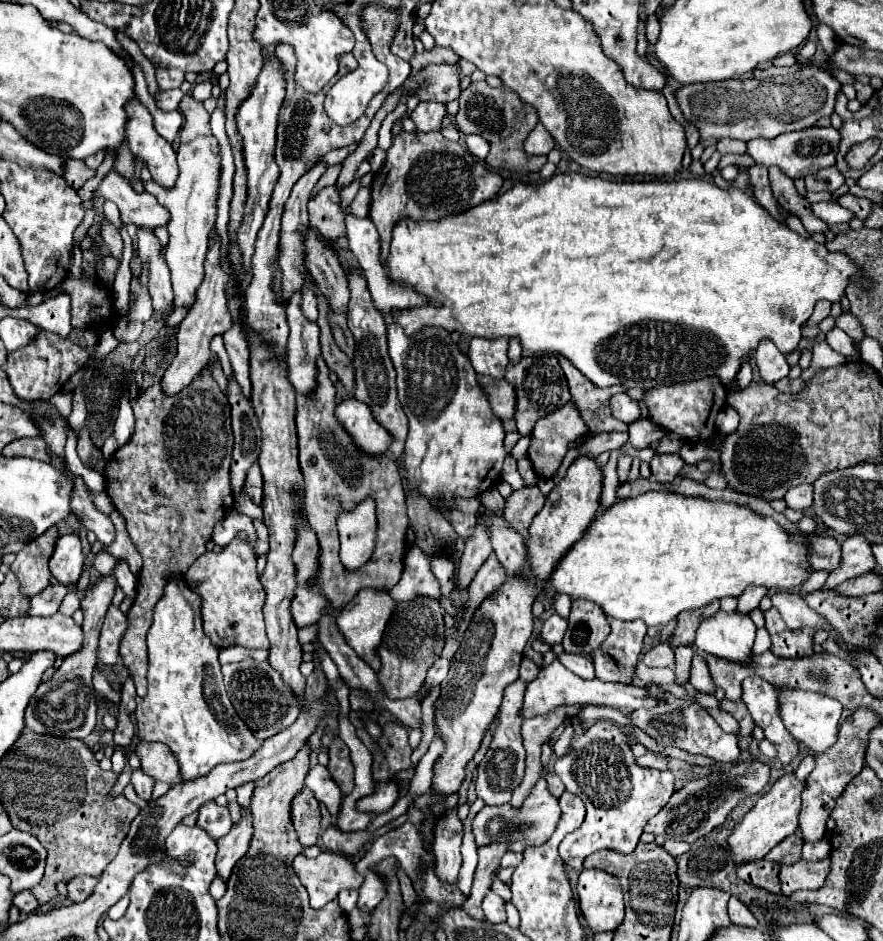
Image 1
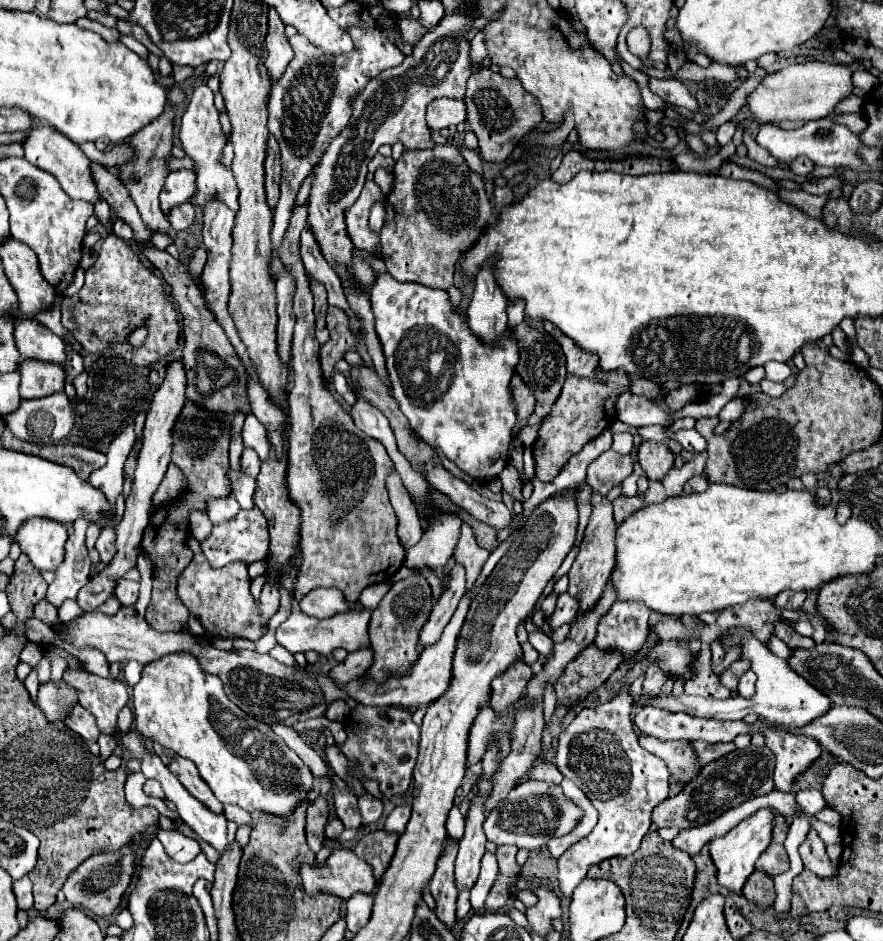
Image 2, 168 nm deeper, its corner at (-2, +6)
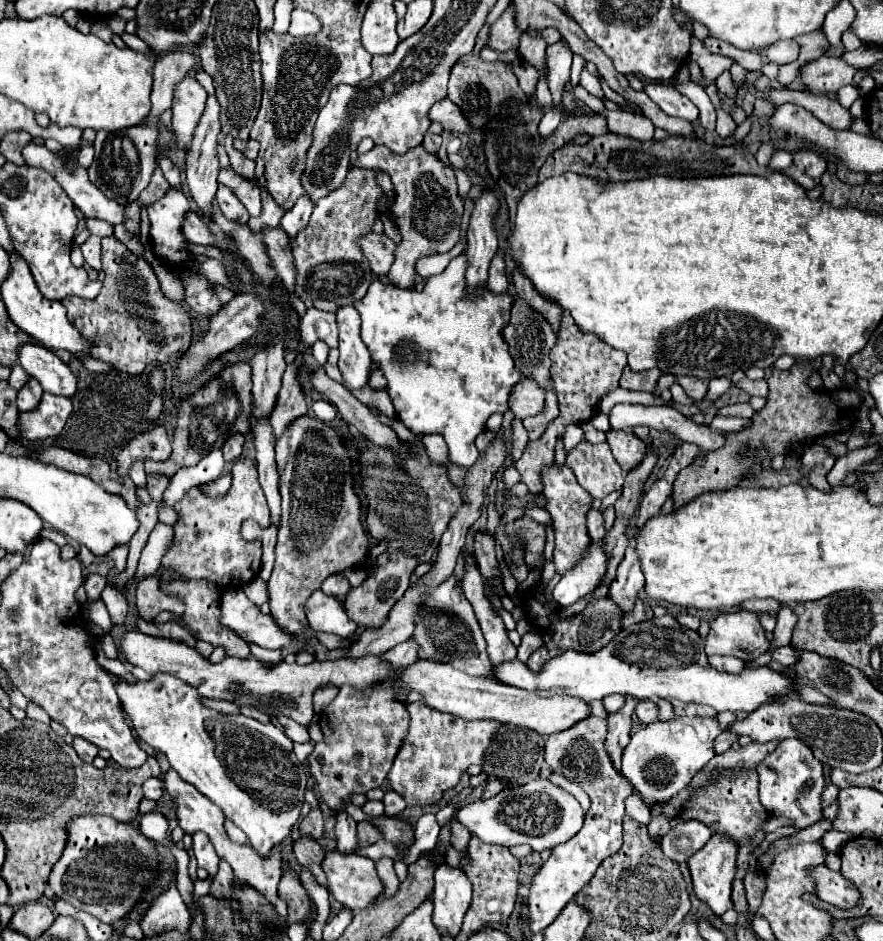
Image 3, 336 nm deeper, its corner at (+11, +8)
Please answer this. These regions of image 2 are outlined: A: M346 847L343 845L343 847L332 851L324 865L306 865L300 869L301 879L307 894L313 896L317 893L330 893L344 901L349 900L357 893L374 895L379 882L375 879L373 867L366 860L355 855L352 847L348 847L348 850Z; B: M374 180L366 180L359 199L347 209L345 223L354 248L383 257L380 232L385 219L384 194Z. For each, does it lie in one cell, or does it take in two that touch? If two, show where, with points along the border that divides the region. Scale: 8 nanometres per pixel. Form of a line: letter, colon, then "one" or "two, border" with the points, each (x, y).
A: one
B: two, border (383, 197), (381, 196), (370, 207), (367, 220), (368, 225), (379, 233)

